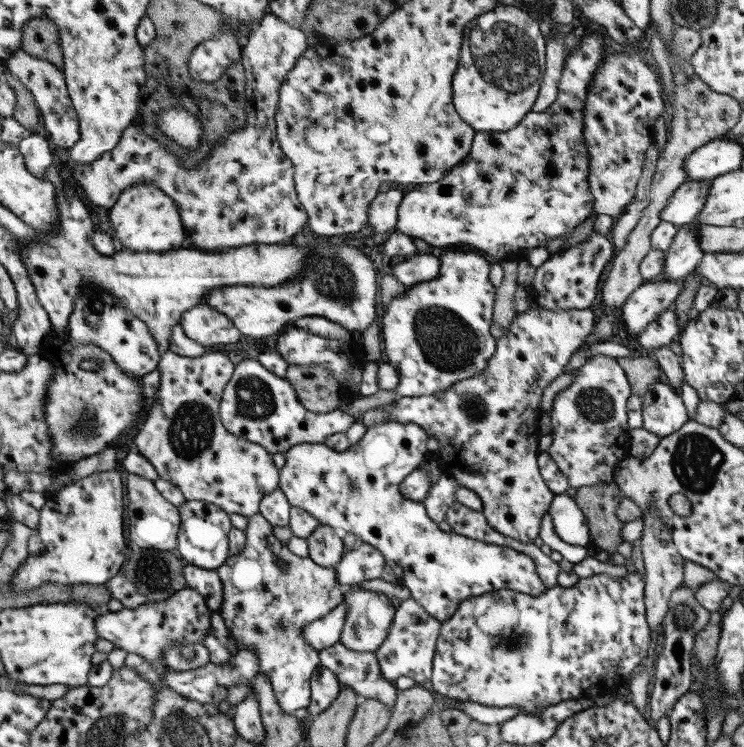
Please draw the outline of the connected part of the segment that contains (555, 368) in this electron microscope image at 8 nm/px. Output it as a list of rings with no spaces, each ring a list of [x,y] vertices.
[[[532,300],[526,312],[515,316],[508,333],[497,339],[496,350],[480,374],[463,378],[441,393],[421,397],[399,397],[394,409],[390,411],[382,408],[370,409],[361,416],[361,422],[366,427],[388,420],[419,424],[429,436],[435,436],[438,440],[441,470],[455,478],[460,486],[469,488],[478,495],[482,501],[482,514],[494,530],[524,544],[534,543],[539,537],[541,518],[549,512],[555,494],[546,486],[537,463],[540,453],[538,442],[542,435],[536,428],[536,420],[542,411],[536,408],[534,404],[536,396],[532,396],[530,390],[542,388],[536,380],[538,374],[542,376],[546,374],[546,364],[548,364],[547,386],[564,372],[570,357],[578,352],[584,340],[594,332],[595,318],[598,317],[590,308],[546,310],[542,306],[537,306]]]

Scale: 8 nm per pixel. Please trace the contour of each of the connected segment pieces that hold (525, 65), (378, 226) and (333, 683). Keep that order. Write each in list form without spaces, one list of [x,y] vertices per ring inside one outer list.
[[[501,3],[465,26],[458,69],[452,77],[452,104],[458,116],[475,132],[506,132],[532,111],[546,70],[545,30],[544,24],[528,12]]]
[[[388,190],[379,193],[368,205],[368,222],[373,234],[382,234],[395,228],[397,210],[404,194],[400,190]]]
[[[322,666],[314,670],[311,679],[311,699],[307,706],[310,720],[330,706],[330,703],[338,696],[340,689],[341,683],[332,671]]]

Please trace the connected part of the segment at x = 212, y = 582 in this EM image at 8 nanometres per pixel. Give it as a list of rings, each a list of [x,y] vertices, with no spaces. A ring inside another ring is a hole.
[[[187,564],[182,570],[187,586],[196,590],[206,602],[208,609],[220,613],[222,607],[222,581],[215,570],[205,570]]]

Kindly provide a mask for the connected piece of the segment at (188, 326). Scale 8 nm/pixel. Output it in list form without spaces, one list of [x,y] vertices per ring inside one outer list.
[[[201,302],[184,312],[178,326],[182,327],[185,336],[205,348],[244,340],[227,316]]]

